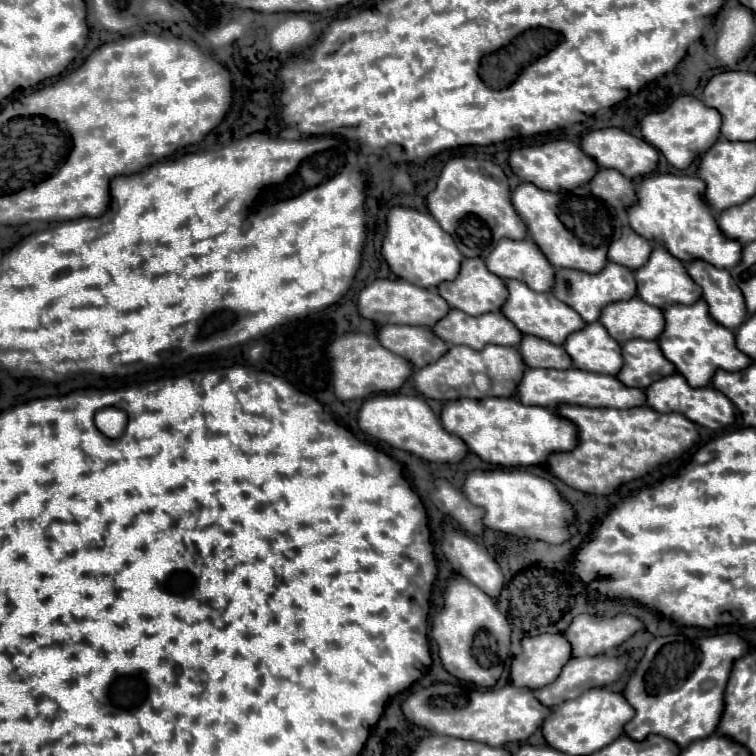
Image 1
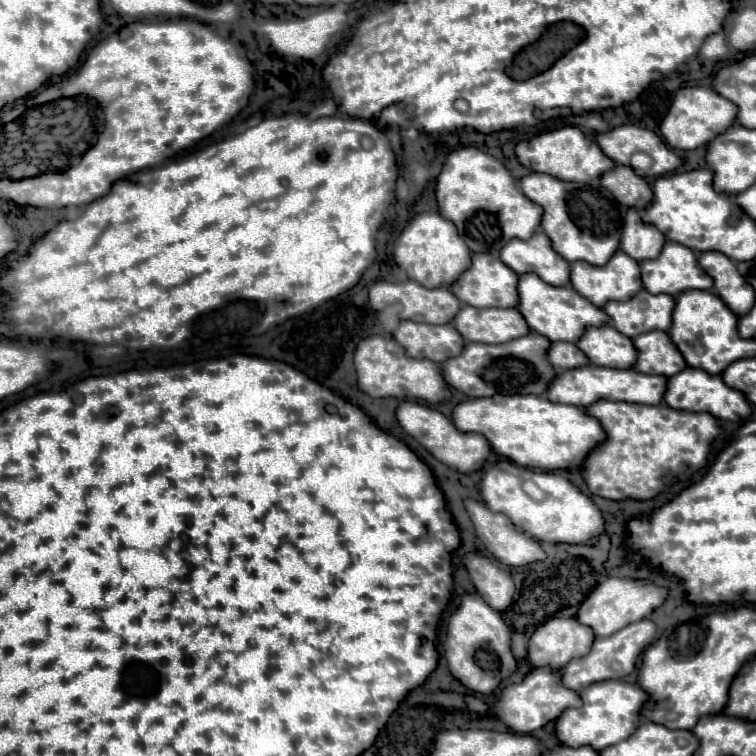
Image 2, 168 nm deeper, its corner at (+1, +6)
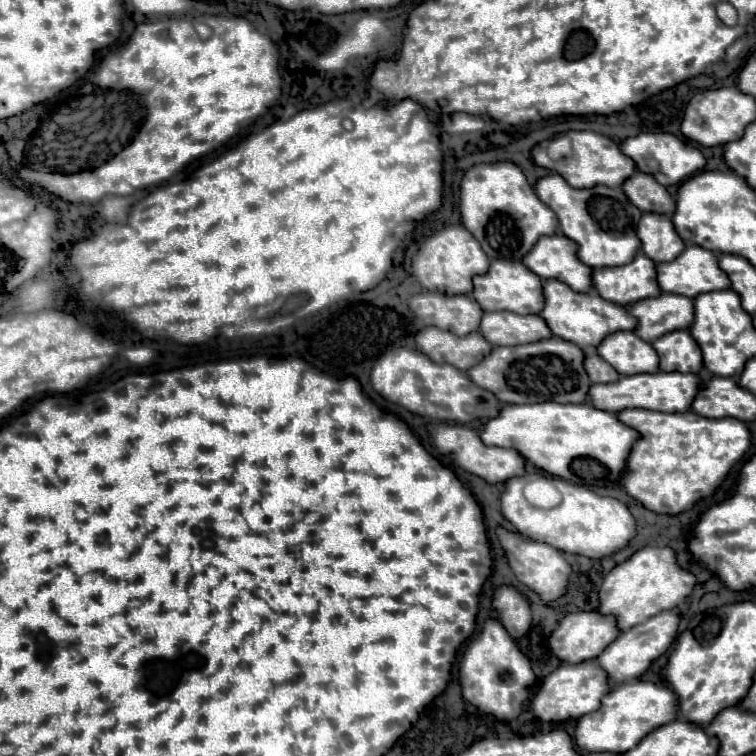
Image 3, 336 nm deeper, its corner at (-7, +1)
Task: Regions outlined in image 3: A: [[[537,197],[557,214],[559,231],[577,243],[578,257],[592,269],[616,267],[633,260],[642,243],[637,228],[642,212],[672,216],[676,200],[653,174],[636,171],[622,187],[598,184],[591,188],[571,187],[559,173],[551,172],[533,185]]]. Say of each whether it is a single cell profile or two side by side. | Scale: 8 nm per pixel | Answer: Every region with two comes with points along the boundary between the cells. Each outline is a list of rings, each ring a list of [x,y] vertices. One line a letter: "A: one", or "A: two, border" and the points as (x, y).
A: two, border (622, 187), (622, 191), (641, 212)

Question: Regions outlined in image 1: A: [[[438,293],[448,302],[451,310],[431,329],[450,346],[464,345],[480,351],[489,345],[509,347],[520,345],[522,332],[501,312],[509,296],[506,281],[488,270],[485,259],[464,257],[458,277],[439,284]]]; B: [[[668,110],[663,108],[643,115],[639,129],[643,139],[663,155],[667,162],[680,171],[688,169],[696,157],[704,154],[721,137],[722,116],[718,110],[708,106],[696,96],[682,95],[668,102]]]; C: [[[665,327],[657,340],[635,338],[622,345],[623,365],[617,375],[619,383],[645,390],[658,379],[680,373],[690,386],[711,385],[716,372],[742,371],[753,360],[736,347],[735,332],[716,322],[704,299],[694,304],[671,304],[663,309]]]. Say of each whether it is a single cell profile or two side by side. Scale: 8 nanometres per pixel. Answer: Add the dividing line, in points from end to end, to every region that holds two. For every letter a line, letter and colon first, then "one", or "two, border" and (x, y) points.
A: two, border (451, 309), (456, 307), (470, 315), (500, 311)
B: one
C: two, border (657, 340), (659, 348), (674, 364), (677, 372)

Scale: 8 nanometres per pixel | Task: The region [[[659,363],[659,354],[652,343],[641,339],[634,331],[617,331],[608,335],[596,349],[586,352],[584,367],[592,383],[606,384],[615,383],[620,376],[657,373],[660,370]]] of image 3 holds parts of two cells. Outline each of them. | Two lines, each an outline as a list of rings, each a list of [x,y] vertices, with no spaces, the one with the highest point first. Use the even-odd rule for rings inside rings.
[[[634,331],[612,333],[594,350],[620,376],[653,374],[660,370],[659,354],[652,343],[641,339]]]
[[[595,350],[586,352],[584,367],[594,384],[615,383],[620,379],[618,371],[615,371],[607,361],[599,357]]]

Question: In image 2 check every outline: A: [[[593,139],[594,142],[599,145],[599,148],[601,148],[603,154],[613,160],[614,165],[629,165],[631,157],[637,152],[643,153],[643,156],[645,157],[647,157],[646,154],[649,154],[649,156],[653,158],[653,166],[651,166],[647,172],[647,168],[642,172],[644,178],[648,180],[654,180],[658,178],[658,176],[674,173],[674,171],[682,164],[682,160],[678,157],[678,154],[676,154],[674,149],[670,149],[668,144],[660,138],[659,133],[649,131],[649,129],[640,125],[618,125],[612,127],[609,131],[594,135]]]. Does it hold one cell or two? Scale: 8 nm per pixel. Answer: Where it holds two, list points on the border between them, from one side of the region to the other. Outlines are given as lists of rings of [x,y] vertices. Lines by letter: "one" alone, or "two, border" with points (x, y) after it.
A: one

